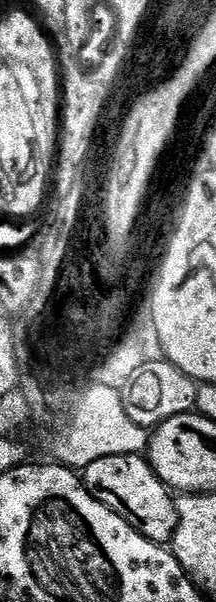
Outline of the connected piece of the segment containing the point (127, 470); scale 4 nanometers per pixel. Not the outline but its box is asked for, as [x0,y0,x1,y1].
[84,454,178,546]

